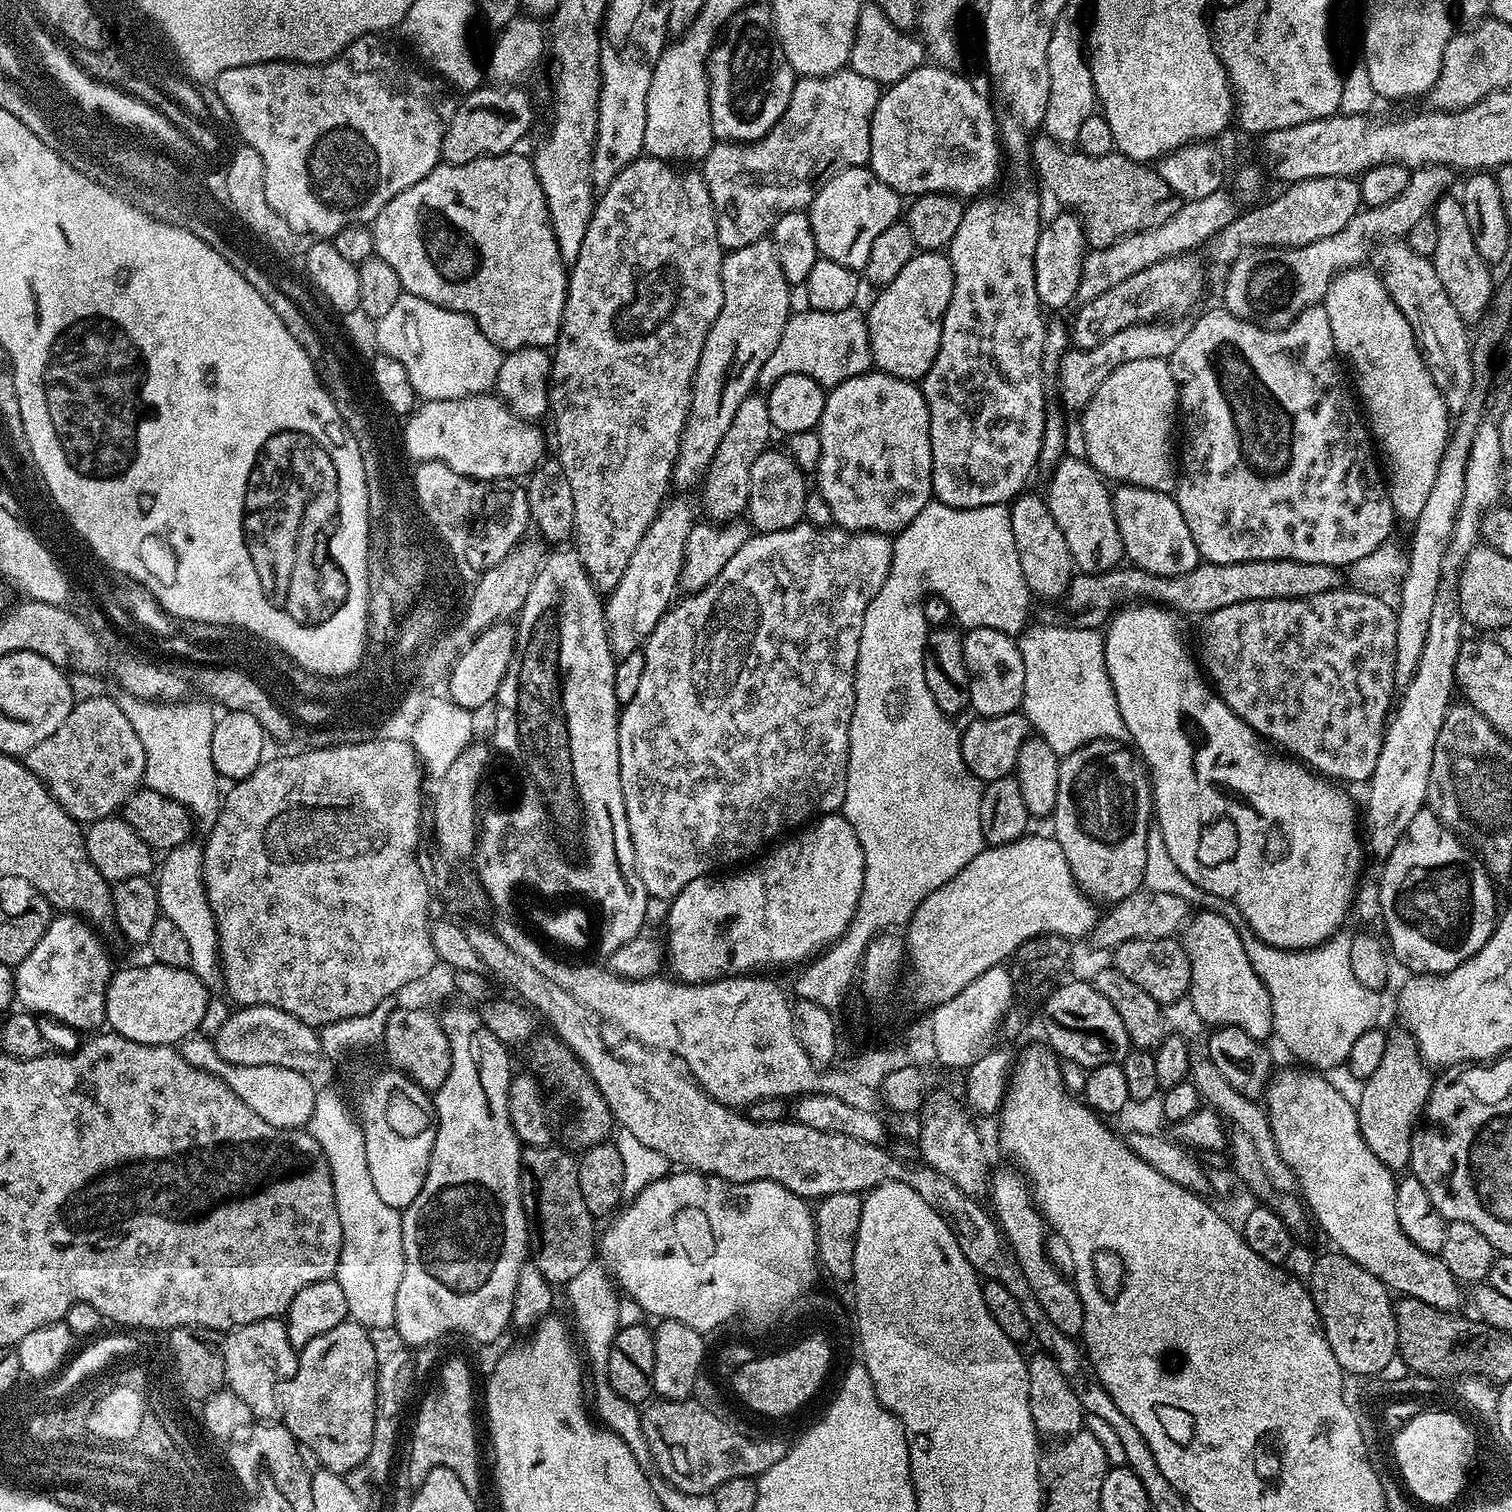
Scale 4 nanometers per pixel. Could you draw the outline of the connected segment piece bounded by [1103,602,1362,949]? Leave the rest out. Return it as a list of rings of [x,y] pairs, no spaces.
[[[1132,602],[1120,609],[1106,625],[1106,631],[1103,633],[1104,637],[1104,657],[1106,658],[1106,670],[1110,674],[1110,682],[1114,694],[1118,698],[1118,710],[1122,714],[1122,722],[1126,726],[1128,736],[1131,743],[1134,745],[1135,751],[1138,753],[1141,761],[1146,765],[1150,779],[1152,781],[1152,802],[1154,805],[1154,824],[1160,829],[1162,834],[1162,842],[1166,842],[1166,850],[1170,850],[1170,858],[1174,858],[1174,863],[1178,866],[1178,870],[1182,870],[1182,874],[1186,874],[1186,878],[1190,878],[1190,882],[1194,882],[1194,886],[1198,886],[1203,892],[1213,892],[1220,895],[1222,899],[1229,899],[1242,912],[1243,918],[1250,926],[1250,930],[1257,935],[1262,942],[1268,943],[1270,946],[1287,949],[1303,949],[1316,948],[1324,941],[1330,939],[1340,929],[1345,927],[1344,919],[1350,916],[1350,909],[1353,907],[1353,901],[1357,890],[1357,883],[1361,879],[1360,875],[1360,848],[1362,852],[1362,836],[1356,833],[1356,804],[1343,792],[1343,787],[1337,786],[1331,779],[1317,774],[1313,769],[1309,768],[1307,764],[1293,758],[1288,754],[1281,754],[1279,751],[1273,750],[1260,737],[1249,724],[1242,722],[1242,718],[1238,718],[1238,714],[1234,714],[1234,710],[1230,710],[1230,706],[1226,706],[1226,702],[1216,695],[1213,685],[1206,679],[1205,673],[1202,671],[1201,665],[1192,661],[1192,656],[1188,653],[1188,648],[1184,645],[1184,636],[1180,633],[1180,624],[1177,613],[1151,602]]]

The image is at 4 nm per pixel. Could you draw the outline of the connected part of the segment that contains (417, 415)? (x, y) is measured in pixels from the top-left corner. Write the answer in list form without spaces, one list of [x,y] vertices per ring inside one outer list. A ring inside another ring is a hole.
[[[495,394],[425,400],[407,417],[407,459],[412,462],[437,460],[469,480],[524,478],[546,456],[544,436],[536,427],[535,423],[513,414]]]

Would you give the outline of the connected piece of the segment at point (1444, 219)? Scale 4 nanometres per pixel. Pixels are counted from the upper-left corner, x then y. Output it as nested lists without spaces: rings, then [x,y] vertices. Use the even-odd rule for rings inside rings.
[[[1455,195],[1441,196],[1434,209],[1434,221],[1438,244],[1430,257],[1433,268],[1438,272],[1439,281],[1446,288],[1450,302],[1457,308],[1464,322],[1468,326],[1479,325],[1494,299],[1493,269],[1474,247],[1474,234],[1470,234],[1470,225],[1466,223],[1466,210]]]

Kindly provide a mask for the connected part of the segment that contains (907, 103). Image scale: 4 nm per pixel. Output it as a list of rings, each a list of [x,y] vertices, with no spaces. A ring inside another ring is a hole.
[[[921,66],[916,68],[910,74],[906,74],[906,78],[902,78],[897,84],[887,85],[883,89],[878,106],[872,115],[872,125],[870,126],[870,158],[868,159],[867,167],[872,169],[872,173],[881,180],[886,182],[886,186],[890,186],[896,192],[900,193],[904,198],[915,198],[925,196],[927,192],[947,192],[961,198],[976,198],[981,194],[987,193],[988,188],[1000,176],[1000,160],[1002,164],[1002,149],[1000,147],[1000,133],[998,131],[998,116],[988,105],[988,100],[967,80],[964,76],[959,76],[956,70],[951,67],[941,66]],[[953,152],[956,157],[951,160],[948,155]],[[932,156],[944,156],[940,160],[940,164],[928,164],[932,160]]]

